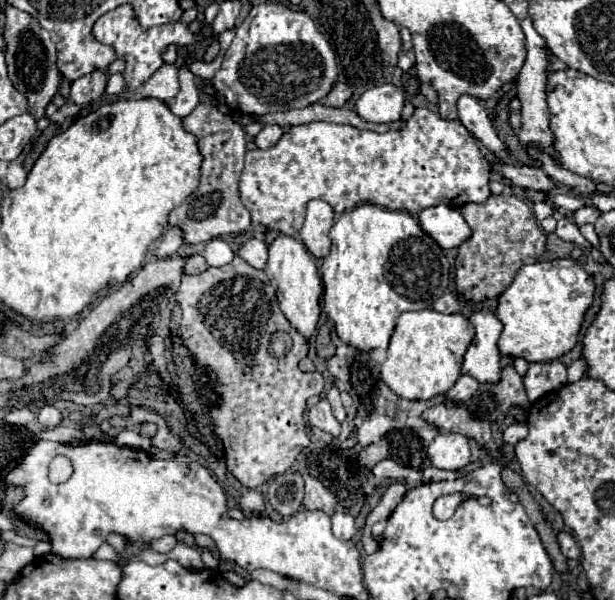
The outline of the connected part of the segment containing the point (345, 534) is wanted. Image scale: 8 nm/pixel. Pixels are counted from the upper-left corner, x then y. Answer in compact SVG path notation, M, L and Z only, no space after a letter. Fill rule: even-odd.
M335 513L331 517L331 523L333 523L333 535L341 541L351 541L353 535L357 533L357 529L353 525L353 517L349 517L345 513Z

